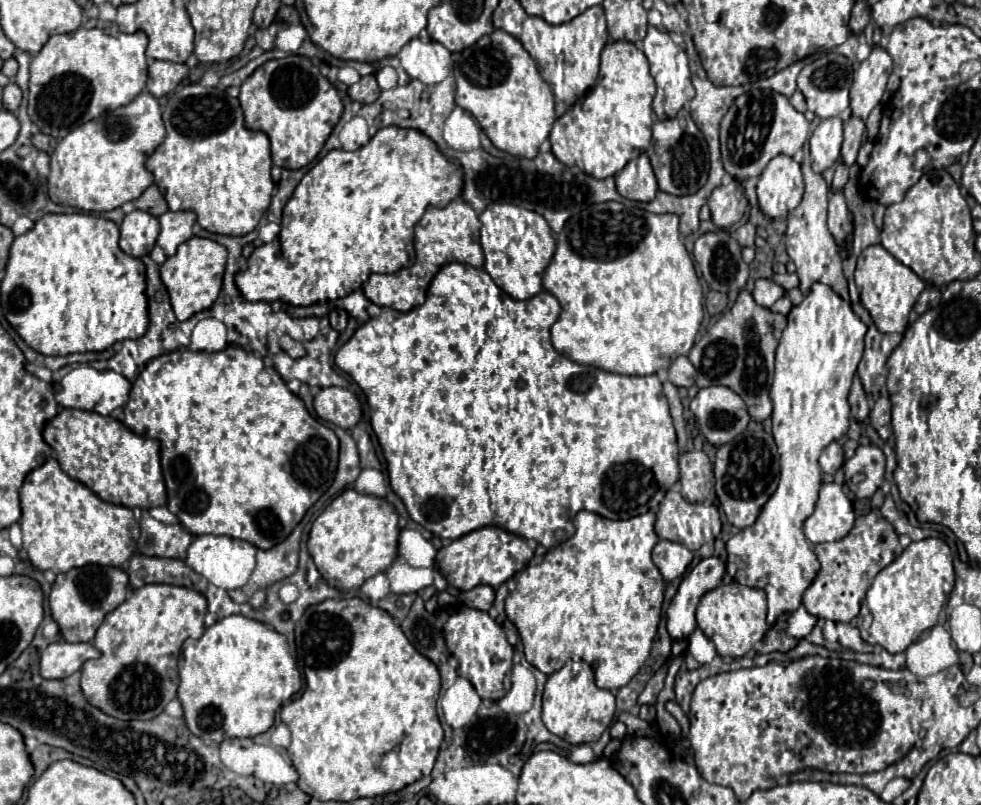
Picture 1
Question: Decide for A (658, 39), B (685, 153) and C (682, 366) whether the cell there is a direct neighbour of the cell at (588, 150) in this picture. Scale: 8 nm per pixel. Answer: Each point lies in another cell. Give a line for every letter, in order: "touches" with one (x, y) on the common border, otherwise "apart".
A: touches (651, 77)
B: touches (651, 136)
C: apart

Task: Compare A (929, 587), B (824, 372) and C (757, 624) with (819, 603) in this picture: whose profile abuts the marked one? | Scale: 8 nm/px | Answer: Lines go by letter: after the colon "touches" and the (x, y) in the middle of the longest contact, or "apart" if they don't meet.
A: touches (873, 580)
B: touches (815, 572)
C: apart

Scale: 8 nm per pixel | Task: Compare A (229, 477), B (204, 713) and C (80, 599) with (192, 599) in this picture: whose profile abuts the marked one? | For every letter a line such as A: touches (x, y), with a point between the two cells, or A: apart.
A: apart
B: touches (180, 655)
C: touches (109, 613)

